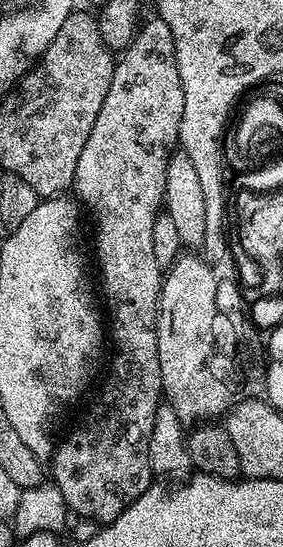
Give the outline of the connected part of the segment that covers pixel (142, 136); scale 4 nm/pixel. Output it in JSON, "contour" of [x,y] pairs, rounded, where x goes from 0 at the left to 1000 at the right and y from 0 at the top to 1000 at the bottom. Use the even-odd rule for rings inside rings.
{"contour":[[[537,29],[537,35],[512,48],[505,42],[484,53],[481,64],[466,68],[466,77],[420,101],[403,124],[403,139],[389,146],[389,168],[375,168],[375,183],[360,183],[360,199],[346,205],[346,219],[332,219],[332,234],[318,234],[318,249],[304,254],[304,271],[290,271],[290,285],[276,285],[276,307],[261,314],[261,329],[251,338],[251,346],[269,347],[272,356],[265,355],[265,360],[276,364],[279,375],[307,389],[311,384],[325,389],[325,406],[339,411],[339,479],[353,484],[353,523],[367,528],[367,552],[382,558],[375,581],[378,587],[382,581],[396,587],[389,625],[410,631],[410,656],[396,662],[396,693],[371,702],[367,715],[353,720],[353,742],[367,750],[304,751],[297,766],[216,808],[208,803],[177,839],[177,874],[205,892],[205,899],[219,899],[240,931],[258,941],[283,947],[329,947],[343,958],[378,958],[403,952],[417,943],[431,943],[431,936],[445,936],[445,929],[459,929],[459,921],[473,921],[473,914],[488,914],[488,907],[502,907],[502,899],[516,899],[544,881],[537,850],[530,848],[530,793],[544,790],[544,764],[572,739],[572,715],[580,711],[572,680],[558,673],[558,614],[551,612],[551,572],[565,561],[572,495],[558,475],[544,475],[544,402],[572,388],[580,373],[594,293],[608,287],[636,258],[647,188],[643,146],[629,139],[615,64],[601,60],[601,44],[587,44],[587,37],[572,37],[562,29]]]}

